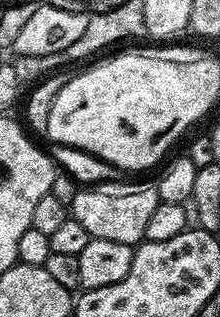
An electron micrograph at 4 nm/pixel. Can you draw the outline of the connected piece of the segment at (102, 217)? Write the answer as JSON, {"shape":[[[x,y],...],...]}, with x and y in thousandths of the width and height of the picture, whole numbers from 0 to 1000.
{"shape":[[[455,574],[427,587],[368,587],[355,612],[323,625],[323,685],[395,719],[409,751],[541,757],[541,770],[618,779],[668,732],[686,669],[718,644],[714,590],[677,574]]]}

